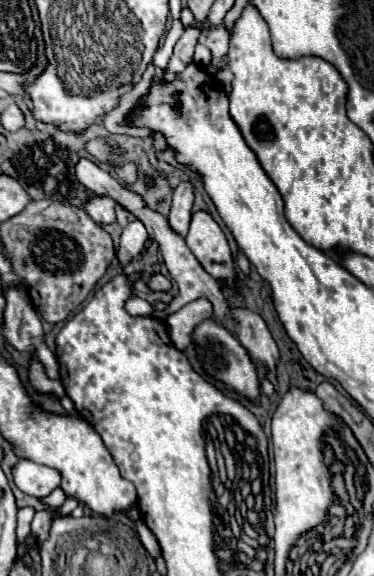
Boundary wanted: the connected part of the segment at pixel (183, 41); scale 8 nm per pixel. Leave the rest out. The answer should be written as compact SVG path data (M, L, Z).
M190 27L178 39L178 43L174 47L174 53L172 53L172 59L170 59L168 67L164 69L164 77L162 77L164 83L172 83L180 75L180 71L184 71L184 67L192 61L192 53L194 53L198 35L200 35L200 31L196 27Z

